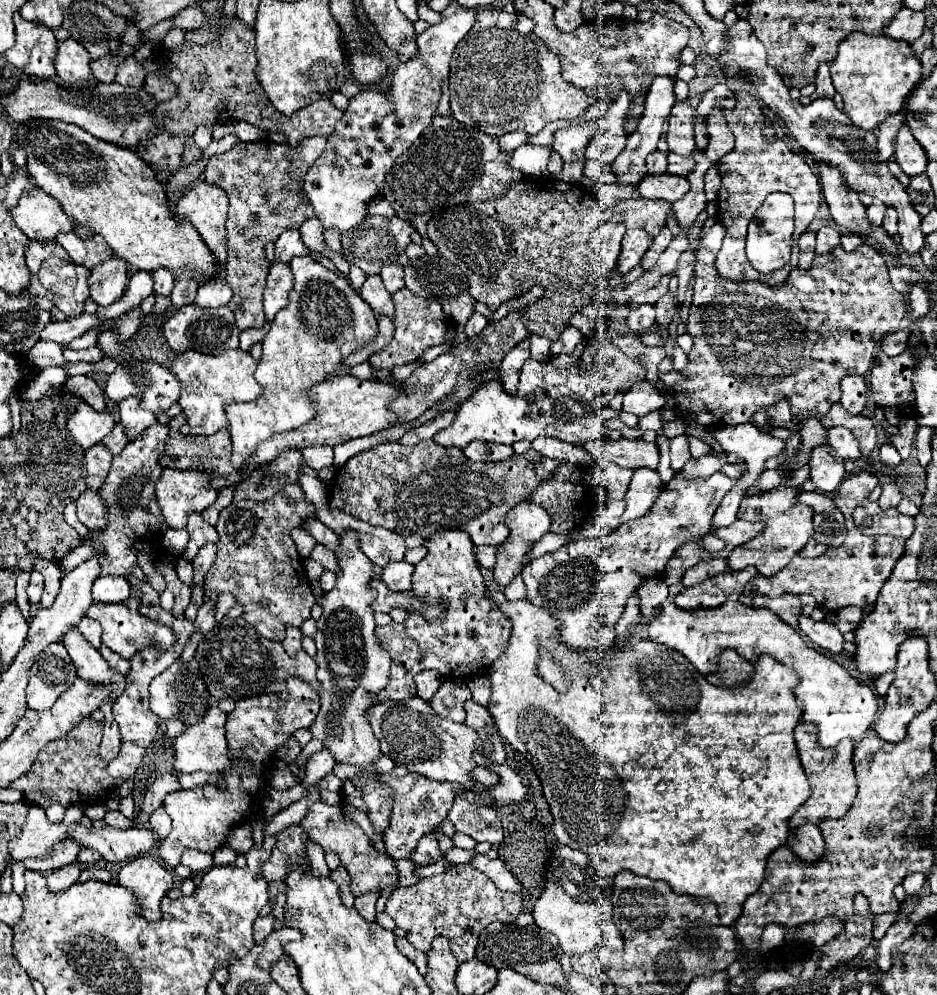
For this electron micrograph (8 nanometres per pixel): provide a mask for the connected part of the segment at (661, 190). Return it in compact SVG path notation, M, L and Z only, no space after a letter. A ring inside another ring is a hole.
M655 175L655 177L643 177L639 183L641 197L647 199L665 199L669 203L681 199L689 191L689 181L679 175Z

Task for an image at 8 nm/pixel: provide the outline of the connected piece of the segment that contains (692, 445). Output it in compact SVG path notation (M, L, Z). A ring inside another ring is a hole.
M688 435L687 438L688 438L690 452L693 458L697 459L701 456L714 453L714 451L712 451L709 445L707 445L700 439L697 439L697 437Z

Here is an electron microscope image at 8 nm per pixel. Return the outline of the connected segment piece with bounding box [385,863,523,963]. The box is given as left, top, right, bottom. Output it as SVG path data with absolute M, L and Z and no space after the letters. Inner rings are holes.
M449 863L441 875L421 879L411 887L399 887L389 897L385 911L395 919L397 927L407 931L409 943L427 953L435 937L443 935L451 941L453 955L459 963L471 961L479 943L479 933L493 921L513 923L523 909L523 899L519 893L507 893L493 885L483 873L471 865Z

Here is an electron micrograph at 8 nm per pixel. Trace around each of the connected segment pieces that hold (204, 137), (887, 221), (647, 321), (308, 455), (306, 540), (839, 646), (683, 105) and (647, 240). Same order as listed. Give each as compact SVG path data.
M199 125L199 129L193 133L193 139L195 139L199 149L201 147L207 149L207 145L211 143L211 133L213 133L213 129L207 129L207 125Z
M887 209L885 213L885 219L883 219L883 229L893 237L897 233L897 211L895 209Z
M639 305L637 309L631 311L631 315L627 317L627 327L633 331L633 333L641 333L641 331L647 331L649 327L653 327L655 323L655 305Z
M329 445L307 447L307 449L303 449L303 457L311 469L321 471L321 469L333 465L333 447L329 447Z
M297 527L291 531L291 537L297 545L297 553L301 555L301 559L311 559L311 549L317 545L311 533L307 533L303 527Z
M803 615L803 617L799 617L799 629L815 645L819 645L827 651L831 651L831 653L841 653L843 651L845 639L843 639L843 633L835 625L831 625L827 621L813 621L811 617Z
M689 99L677 101L677 105L673 107L669 115L669 127L667 127L667 145L673 153L687 157L695 149L695 135L693 135L695 117L693 115L695 115L695 107L689 103Z
M633 229L633 231L627 231L623 235L623 245L621 245L621 255L619 255L619 261L617 261L617 271L621 275L629 273L635 265L641 263L641 257L645 255L645 251L649 249L653 237L643 231L643 229Z

